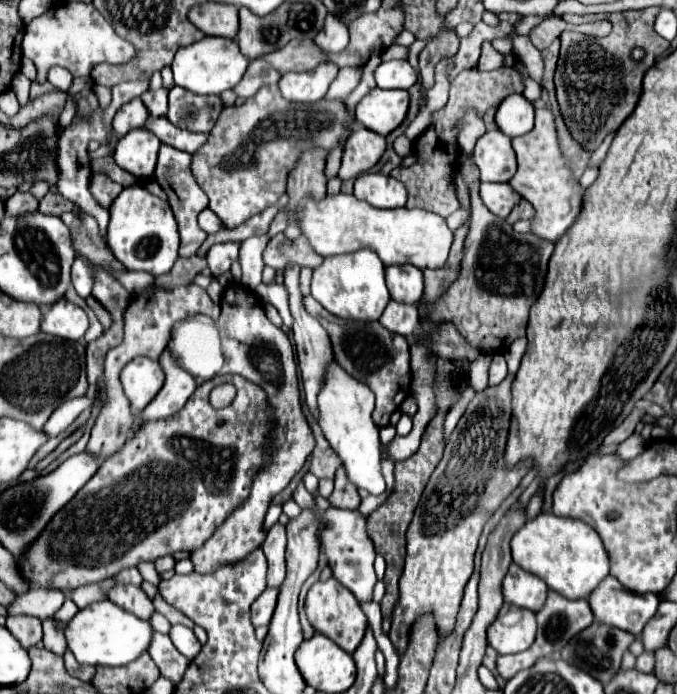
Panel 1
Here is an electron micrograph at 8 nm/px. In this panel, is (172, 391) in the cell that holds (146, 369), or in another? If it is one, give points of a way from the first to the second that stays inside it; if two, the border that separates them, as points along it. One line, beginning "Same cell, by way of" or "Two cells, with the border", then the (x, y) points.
Two cells, with the border (136, 415), (140, 414), (154, 400), (154, 397), (158, 395), (163, 387), (165, 373), (159, 360)

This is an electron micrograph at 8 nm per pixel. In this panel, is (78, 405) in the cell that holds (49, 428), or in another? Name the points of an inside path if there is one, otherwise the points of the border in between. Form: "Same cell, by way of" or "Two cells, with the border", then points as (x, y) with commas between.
Same cell, by way of (63, 416)

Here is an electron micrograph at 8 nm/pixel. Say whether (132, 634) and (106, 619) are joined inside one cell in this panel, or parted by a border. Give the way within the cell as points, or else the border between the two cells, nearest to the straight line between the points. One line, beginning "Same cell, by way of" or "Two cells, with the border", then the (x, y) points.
Same cell, by way of (119, 632)

